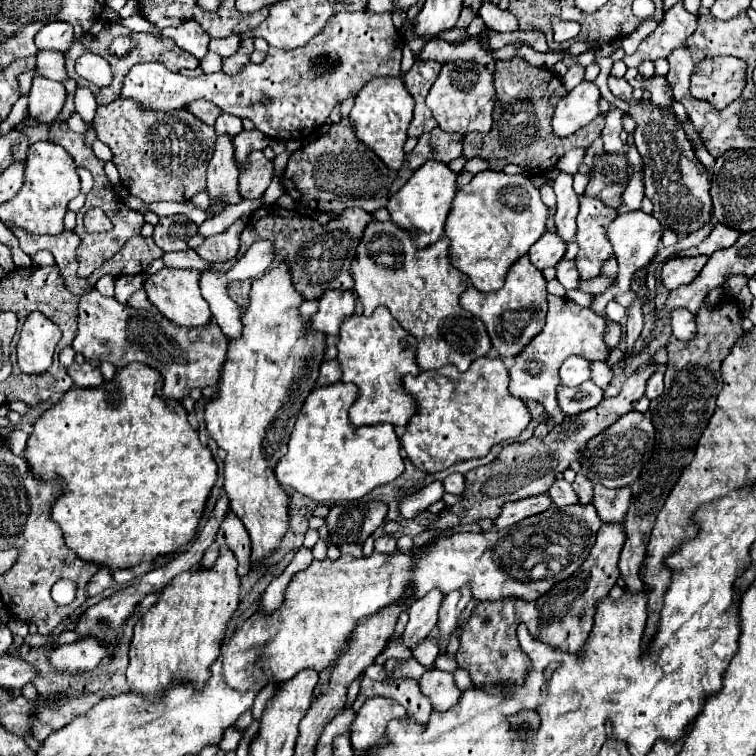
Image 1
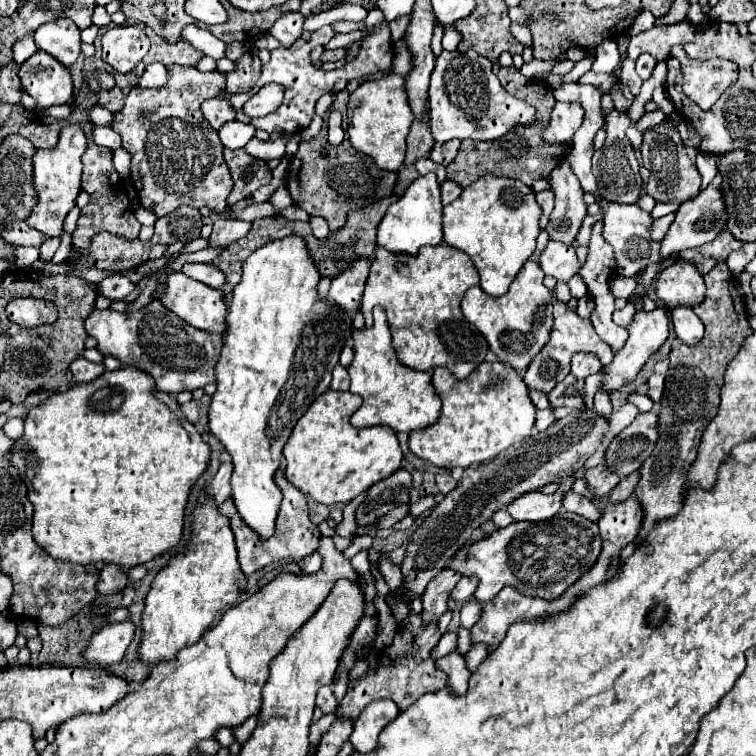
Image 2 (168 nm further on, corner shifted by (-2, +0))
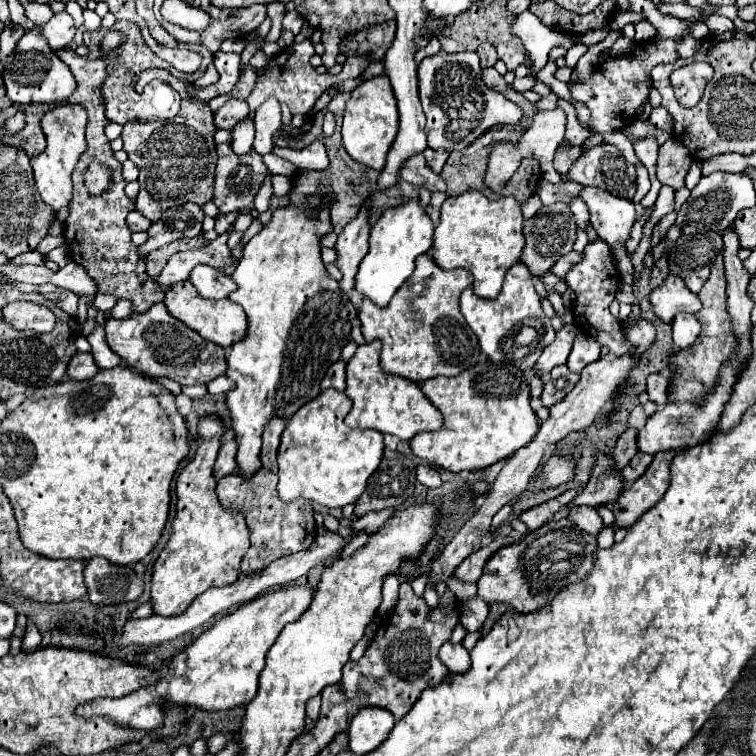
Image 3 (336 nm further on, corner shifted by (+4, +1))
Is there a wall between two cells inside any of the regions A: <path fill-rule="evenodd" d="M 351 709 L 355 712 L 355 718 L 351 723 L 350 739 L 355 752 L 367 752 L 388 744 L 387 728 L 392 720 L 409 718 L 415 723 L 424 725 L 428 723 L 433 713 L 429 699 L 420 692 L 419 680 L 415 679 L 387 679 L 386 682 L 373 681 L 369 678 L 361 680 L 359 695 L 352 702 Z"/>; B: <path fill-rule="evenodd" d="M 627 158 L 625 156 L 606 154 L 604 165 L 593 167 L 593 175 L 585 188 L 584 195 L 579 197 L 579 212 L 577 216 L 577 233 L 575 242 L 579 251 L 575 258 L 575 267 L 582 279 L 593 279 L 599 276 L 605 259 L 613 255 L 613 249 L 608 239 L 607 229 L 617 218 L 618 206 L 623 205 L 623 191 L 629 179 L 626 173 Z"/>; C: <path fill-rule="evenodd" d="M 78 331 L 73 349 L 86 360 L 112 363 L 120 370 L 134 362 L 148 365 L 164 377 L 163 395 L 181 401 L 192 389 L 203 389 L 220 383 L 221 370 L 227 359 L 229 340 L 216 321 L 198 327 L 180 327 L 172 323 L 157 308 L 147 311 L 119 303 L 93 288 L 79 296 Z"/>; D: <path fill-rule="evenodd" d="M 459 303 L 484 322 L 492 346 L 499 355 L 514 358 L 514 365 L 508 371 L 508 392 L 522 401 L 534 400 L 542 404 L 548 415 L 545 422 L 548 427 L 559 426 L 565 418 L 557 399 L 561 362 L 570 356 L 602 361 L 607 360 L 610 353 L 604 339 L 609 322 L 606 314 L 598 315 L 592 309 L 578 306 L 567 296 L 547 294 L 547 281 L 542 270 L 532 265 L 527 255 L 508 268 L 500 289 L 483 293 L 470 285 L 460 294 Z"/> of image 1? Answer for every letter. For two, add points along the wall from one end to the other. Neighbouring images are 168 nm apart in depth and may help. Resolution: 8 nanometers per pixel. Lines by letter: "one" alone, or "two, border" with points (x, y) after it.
A: two, border (357, 713), (369, 697), (378, 695), (397, 702), (407, 717)
B: two, border (583, 196), (598, 196), (616, 210)
C: one
D: two, border (547, 294), (547, 311), (543, 326), (512, 356)

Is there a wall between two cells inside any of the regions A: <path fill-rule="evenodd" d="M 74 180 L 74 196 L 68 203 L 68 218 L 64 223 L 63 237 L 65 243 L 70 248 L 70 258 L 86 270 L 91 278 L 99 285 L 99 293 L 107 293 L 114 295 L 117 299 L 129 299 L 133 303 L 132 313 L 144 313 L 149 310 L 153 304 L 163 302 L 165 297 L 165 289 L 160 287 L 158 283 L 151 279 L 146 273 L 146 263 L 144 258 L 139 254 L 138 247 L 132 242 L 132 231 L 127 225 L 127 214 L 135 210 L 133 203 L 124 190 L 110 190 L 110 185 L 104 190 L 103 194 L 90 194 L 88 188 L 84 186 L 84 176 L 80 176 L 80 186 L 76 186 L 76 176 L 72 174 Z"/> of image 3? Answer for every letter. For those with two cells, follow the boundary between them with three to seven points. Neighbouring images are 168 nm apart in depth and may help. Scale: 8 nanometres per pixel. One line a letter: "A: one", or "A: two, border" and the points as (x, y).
A: one

